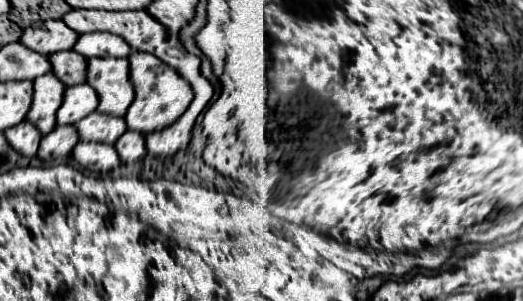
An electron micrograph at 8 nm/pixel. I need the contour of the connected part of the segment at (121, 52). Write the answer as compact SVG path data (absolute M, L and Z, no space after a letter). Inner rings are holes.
M86 33L86 35L80 35L80 39L74 45L74 51L84 55L86 59L90 57L128 59L128 55L132 53L132 47L114 33Z

